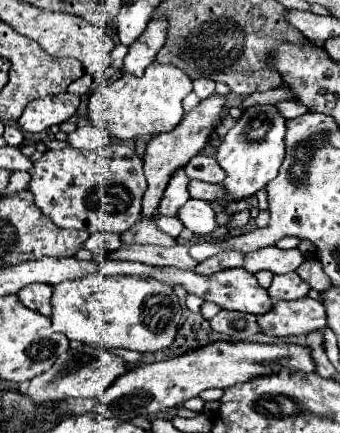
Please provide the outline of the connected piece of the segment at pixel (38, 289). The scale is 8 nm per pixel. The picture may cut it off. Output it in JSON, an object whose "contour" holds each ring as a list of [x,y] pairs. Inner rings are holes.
{"contour":[[[28,284],[26,288],[20,288],[16,292],[16,296],[26,308],[36,310],[42,316],[50,316],[50,312],[52,312],[52,306],[50,306],[52,286],[48,286],[48,284]]]}

